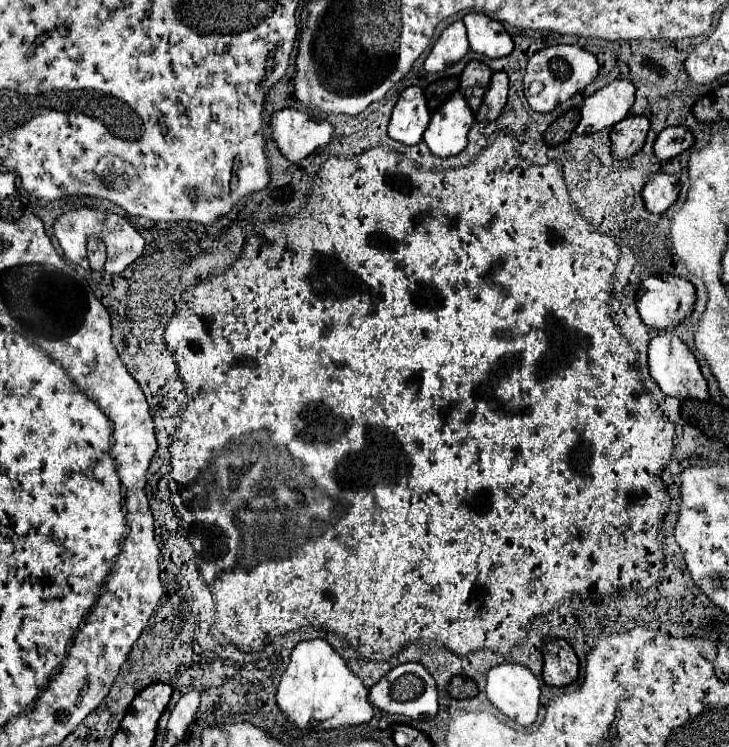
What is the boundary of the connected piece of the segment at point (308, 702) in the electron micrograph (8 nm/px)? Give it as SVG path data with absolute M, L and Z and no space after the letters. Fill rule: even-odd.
M322 638L300 642L290 656L290 664L282 674L278 686L278 706L280 710L298 726L306 728L310 722L328 722L332 728L352 726L370 722L374 716L372 702L368 700L368 688L362 680L348 668L346 660Z

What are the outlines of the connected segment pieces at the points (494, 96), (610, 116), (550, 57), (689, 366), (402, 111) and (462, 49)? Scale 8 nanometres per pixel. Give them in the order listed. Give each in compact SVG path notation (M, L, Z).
M494 72L490 86L486 90L484 102L478 108L474 120L476 122L492 122L500 116L504 104L506 104L506 96L508 96L508 76L504 72Z
M614 80L588 96L582 106L582 118L576 134L592 134L624 120L634 104L634 84L630 80Z
M558 44L558 46L550 46L550 48L544 48L540 52L536 52L530 60L528 60L528 66L526 66L526 76L524 76L524 90L528 90L528 84L534 82L534 80L540 80L544 84L544 92L538 94L538 96L526 96L528 98L528 104L534 112L552 112L558 104L566 102L568 98L572 98L574 94L582 92L588 84L592 84L592 80L596 78L598 74L598 62L596 58L578 48L578 46L564 46L564 44Z
M658 332L658 334L652 334L650 352L648 352L648 368L650 368L652 380L658 384L658 388L666 396L696 398L696 400L708 400L710 398L706 380L704 380L704 376L700 372L700 366L698 366L696 358L688 350L688 346L680 338L676 338L674 332Z
M410 86L400 94L392 110L388 136L408 146L418 144L422 140L424 130L428 128L428 122L430 122L430 112L426 106L424 92L420 86Z
M456 20L454 24L450 24L440 38L436 40L432 52L428 54L424 68L428 72L440 72L446 66L458 62L464 54L468 52L468 40L466 40L466 28L462 20Z

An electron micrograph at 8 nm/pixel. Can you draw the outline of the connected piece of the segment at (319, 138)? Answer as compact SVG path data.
M296 108L274 112L270 118L270 130L278 150L292 164L304 160L316 148L328 144L334 136L330 122L314 120Z

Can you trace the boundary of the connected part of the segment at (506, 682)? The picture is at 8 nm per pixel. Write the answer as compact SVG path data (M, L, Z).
M498 664L488 672L488 700L510 720L530 726L538 716L540 680L520 664Z

